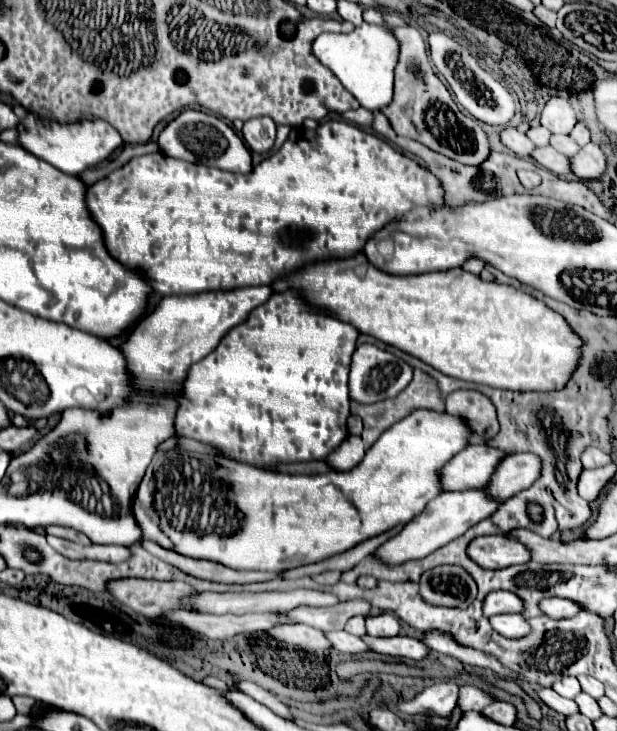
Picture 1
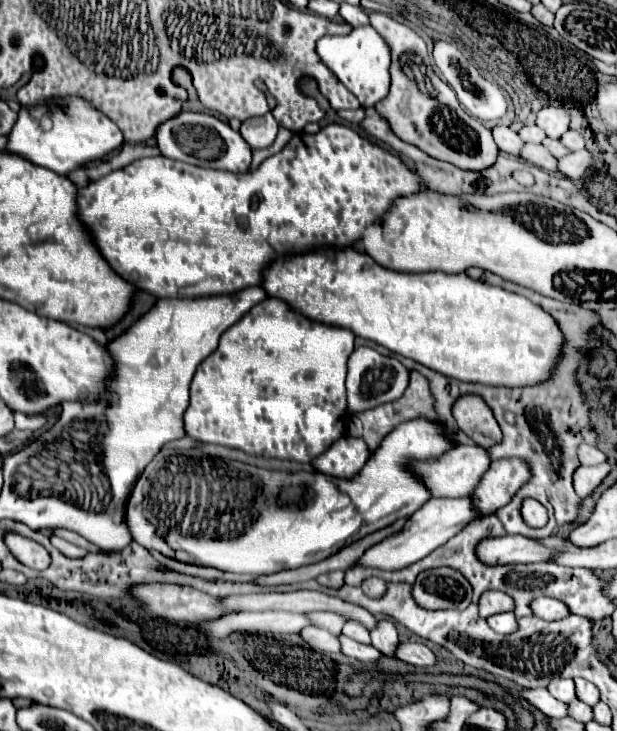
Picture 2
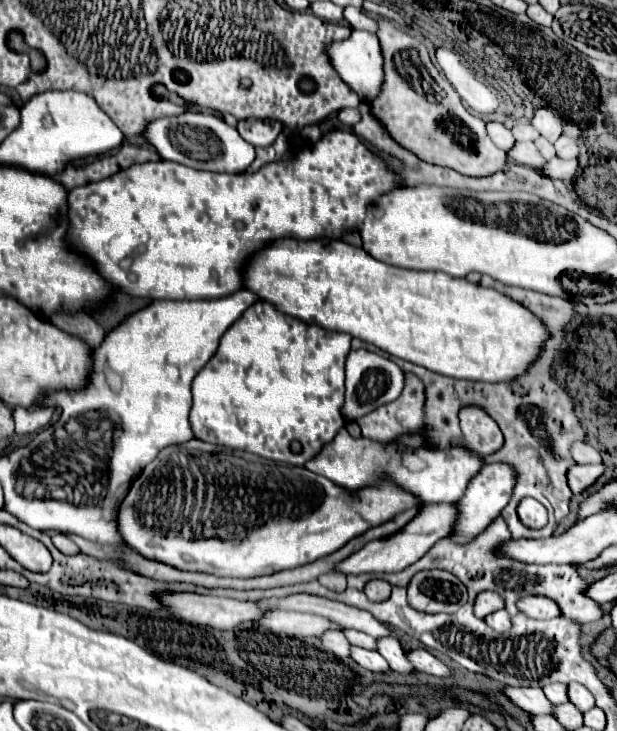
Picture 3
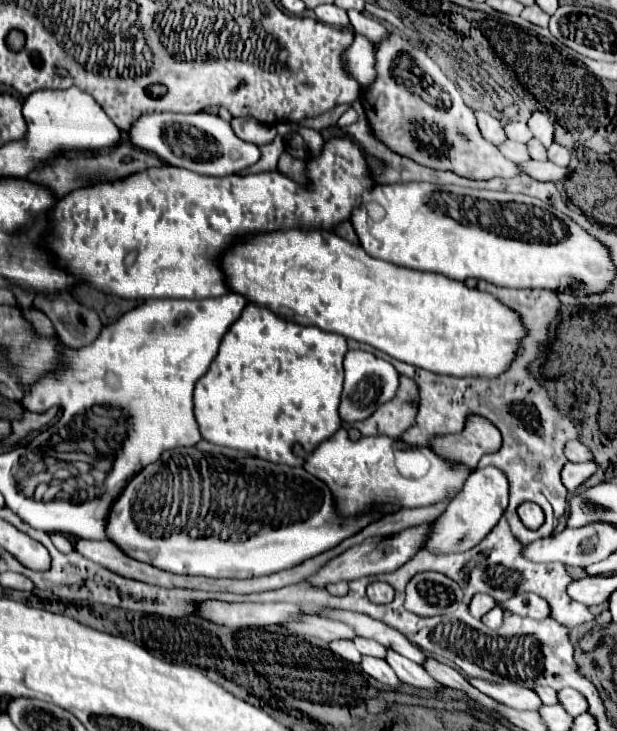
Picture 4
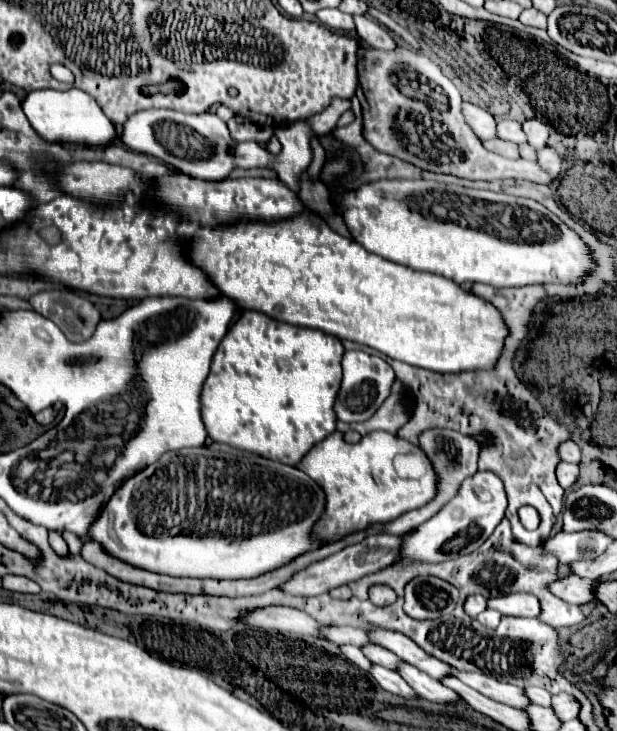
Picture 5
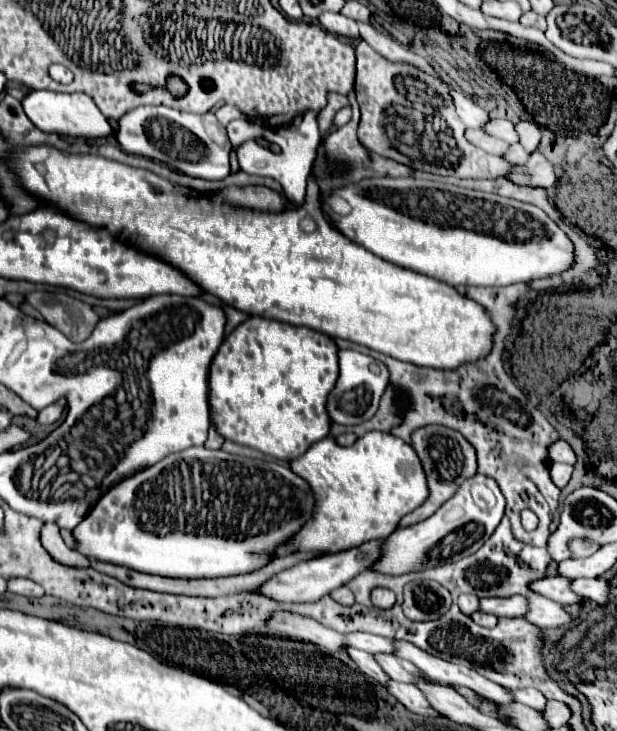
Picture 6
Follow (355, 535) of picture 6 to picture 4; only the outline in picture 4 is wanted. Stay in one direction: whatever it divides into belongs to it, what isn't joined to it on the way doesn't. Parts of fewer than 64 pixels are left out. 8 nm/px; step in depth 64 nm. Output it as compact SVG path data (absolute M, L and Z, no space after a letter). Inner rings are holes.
M340 428L330 440L320 444L316 452L308 456L304 468L312 476L324 480L330 486L342 516L364 512L374 504L376 508L380 508L380 512L386 514L412 506L432 506L438 502L448 504L452 498L456 498L456 494L464 486L464 480L470 476L470 468L466 464L448 462L442 456L436 456L436 452L428 448L428 460L430 460L428 474L422 478L404 478L394 464L394 452L398 448L400 442L388 440L388 436L368 436L352 442L348 438L348 432Z

